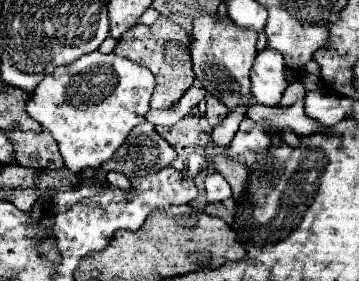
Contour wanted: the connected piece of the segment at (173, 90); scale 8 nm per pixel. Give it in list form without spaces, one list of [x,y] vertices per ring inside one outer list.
[[[159,16],[157,22],[151,26],[135,24],[133,28],[129,28],[121,36],[121,40],[117,40],[113,54],[121,58],[129,58],[153,72],[157,86],[151,96],[151,108],[173,108],[177,100],[189,90],[189,86],[193,86],[195,74],[193,74],[193,62],[189,54],[187,32],[175,22],[171,22],[167,16]]]

